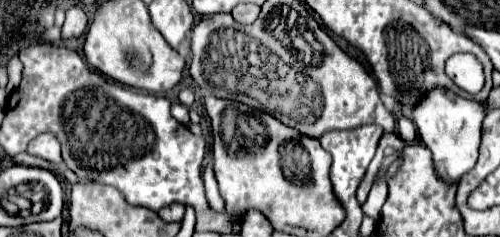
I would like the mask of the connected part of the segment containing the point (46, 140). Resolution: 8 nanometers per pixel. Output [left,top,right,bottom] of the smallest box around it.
[27,133,63,165]

